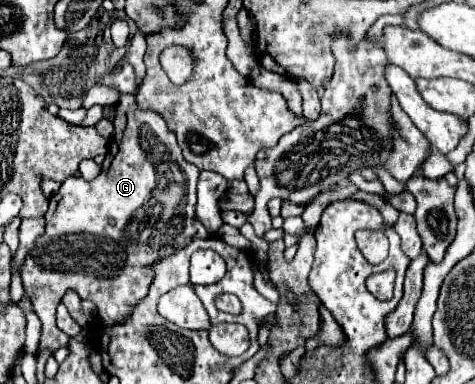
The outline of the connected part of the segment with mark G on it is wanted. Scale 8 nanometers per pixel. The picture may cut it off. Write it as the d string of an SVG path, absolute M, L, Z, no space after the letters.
M134 93L120 95L114 117L114 139L110 141L112 157L106 163L104 173L94 181L84 181L80 175L68 177L58 193L50 197L50 207L46 211L46 233L36 241L36 247L26 257L22 267L24 289L30 295L36 315L44 327L44 339L40 339L38 355L46 349L52 353L66 347L70 337L56 325L56 305L66 289L74 289L82 299L96 303L104 325L120 321L136 301L140 301L150 287L152 271L148 265L164 255L168 247L180 249L188 245L192 237L208 237L210 231L196 221L196 183L200 169L182 157L182 149L176 143L176 135L168 129L164 117L150 109L140 109Z

